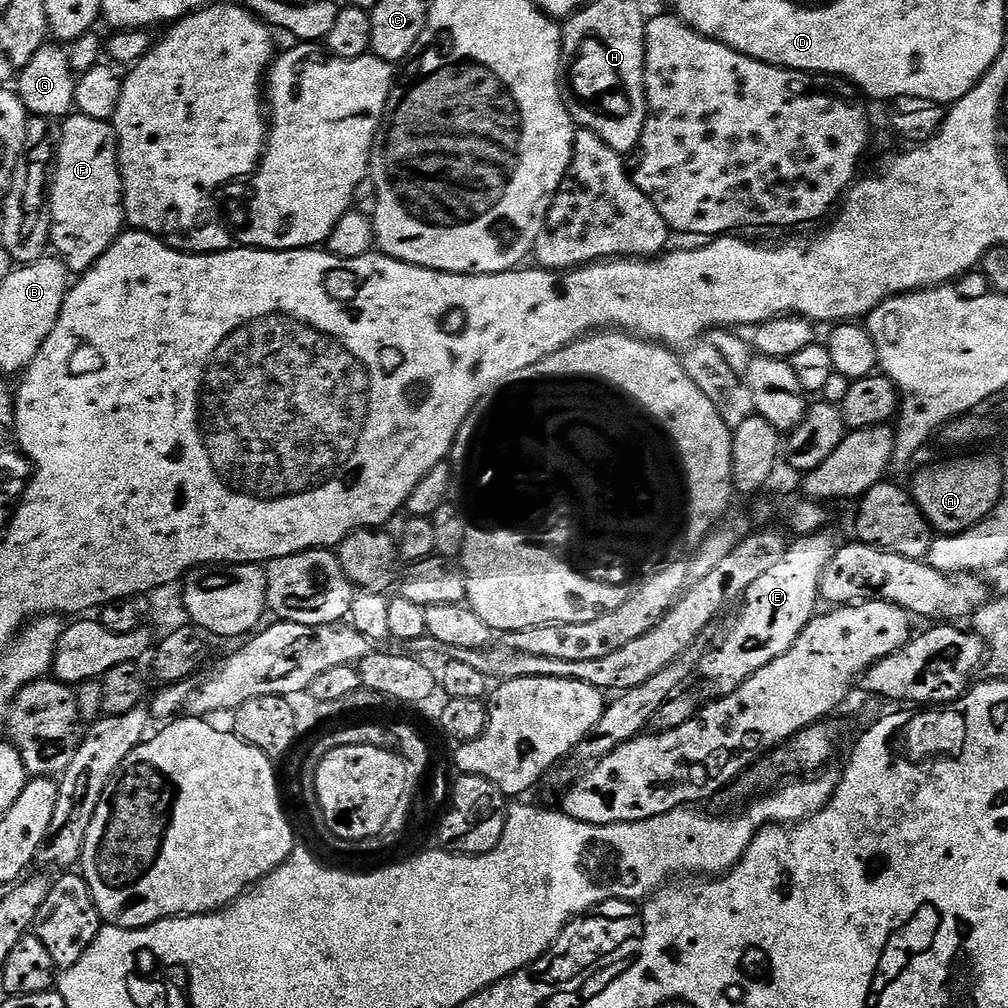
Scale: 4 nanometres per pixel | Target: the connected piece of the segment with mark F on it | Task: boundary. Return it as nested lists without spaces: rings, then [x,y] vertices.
[[[72,114],[60,124],[60,146],[56,149],[56,162],[52,173],[52,182],[48,194],[48,208],[52,211],[52,234],[50,237],[51,247],[54,249],[55,255],[64,261],[64,265],[68,267],[69,273],[83,274],[89,268],[93,268],[98,262],[98,258],[102,258],[102,254],[106,254],[106,250],[110,250],[110,246],[120,237],[121,232],[126,228],[126,217],[124,214],[124,183],[120,177],[120,144],[116,140],[115,127],[107,120],[99,120],[98,118],[86,118],[79,114]]]

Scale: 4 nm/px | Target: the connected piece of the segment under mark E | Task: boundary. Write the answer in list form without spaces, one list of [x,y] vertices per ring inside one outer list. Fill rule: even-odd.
[[[821,530],[812,536],[793,539],[788,552],[782,554],[782,562],[775,564],[748,588],[739,605],[740,613],[720,648],[701,655],[698,676],[716,691],[717,697],[729,696],[746,682],[746,678],[758,674],[762,666],[770,666],[774,658],[782,658],[782,654],[794,646],[812,617],[817,615],[816,604],[821,603],[820,583],[838,547],[837,541],[832,541],[827,534]]]

